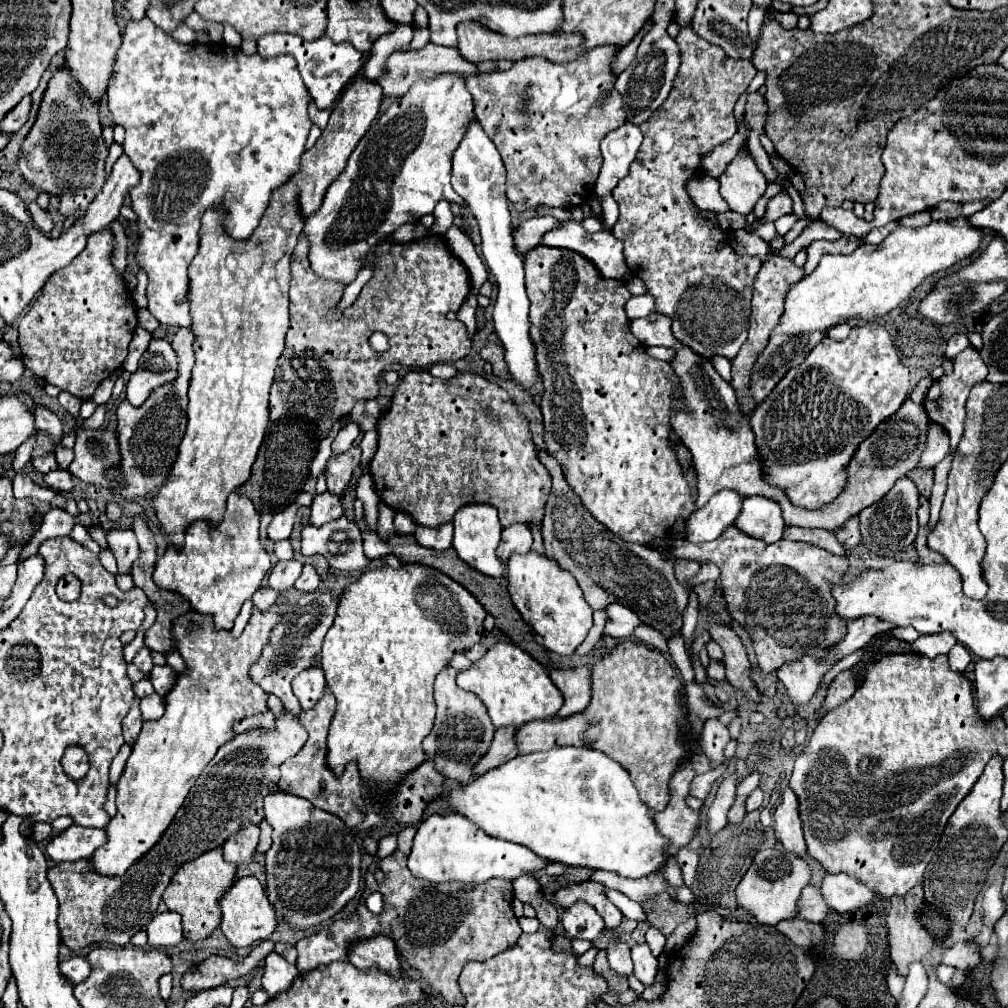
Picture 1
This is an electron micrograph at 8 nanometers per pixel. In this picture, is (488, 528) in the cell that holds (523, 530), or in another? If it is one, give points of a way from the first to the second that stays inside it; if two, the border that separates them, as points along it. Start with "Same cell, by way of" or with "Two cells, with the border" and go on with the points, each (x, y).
Two cells, with the border (502, 528), (501, 540), (499, 541), (499, 546), (497, 547), (496, 554), (499, 558), (499, 561), (507, 565)

